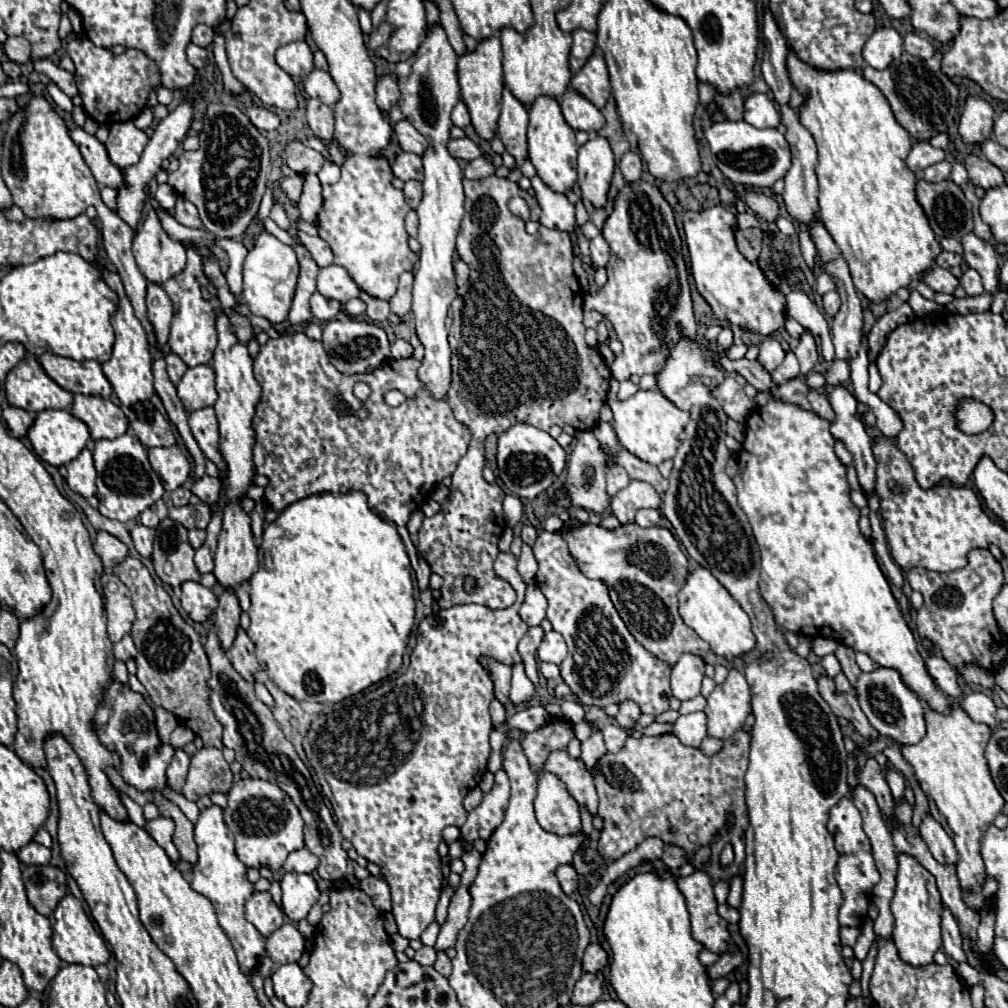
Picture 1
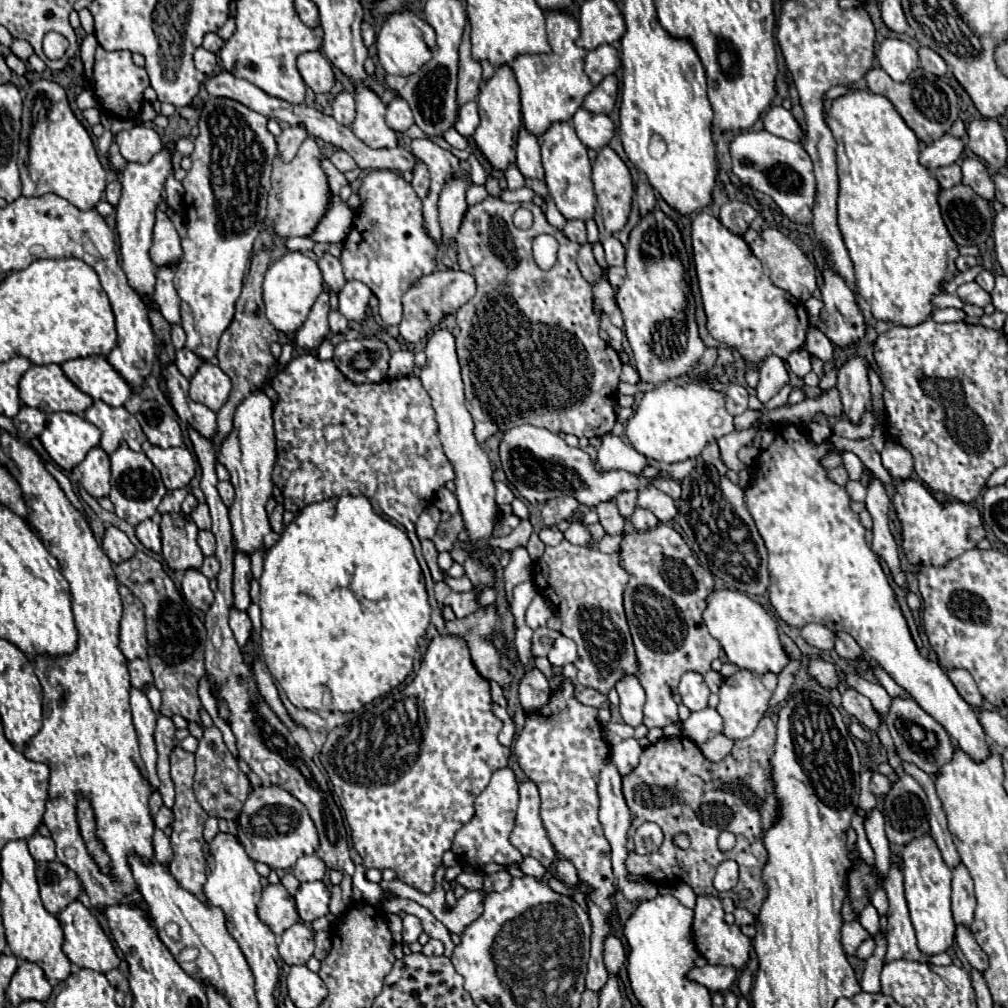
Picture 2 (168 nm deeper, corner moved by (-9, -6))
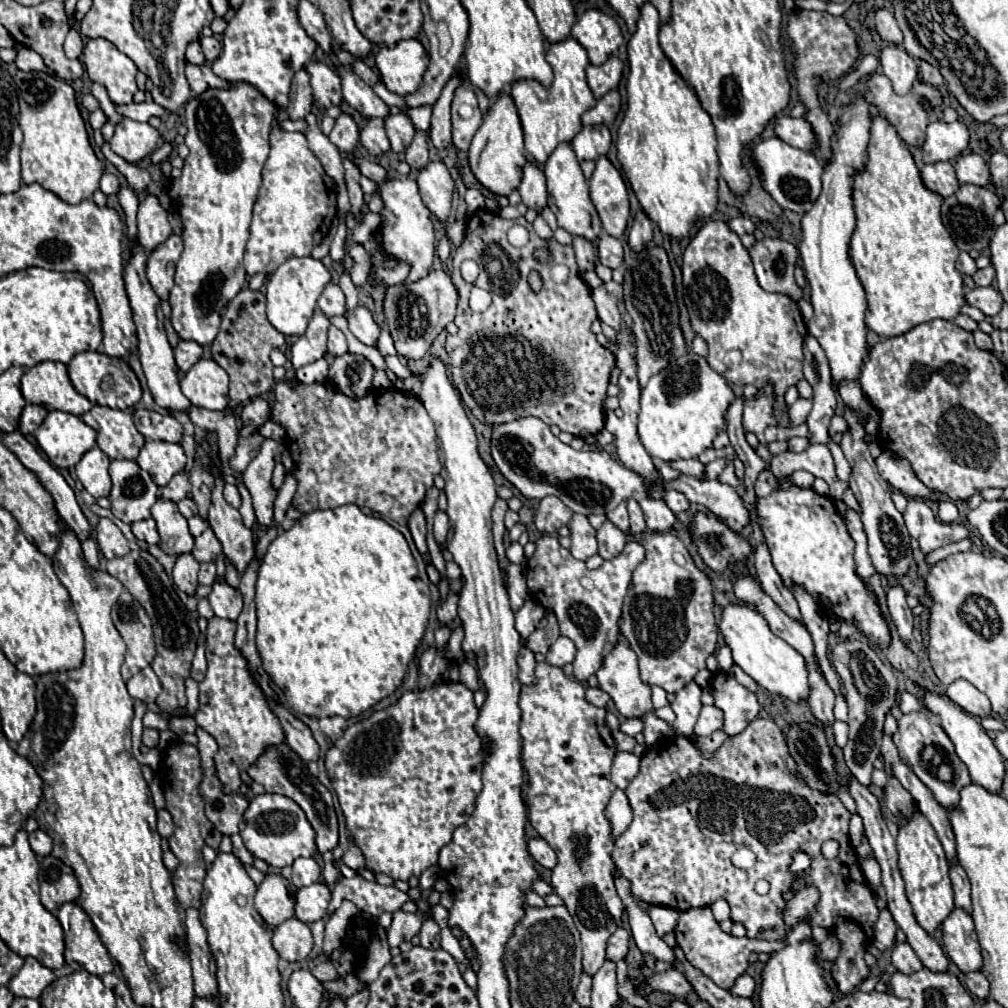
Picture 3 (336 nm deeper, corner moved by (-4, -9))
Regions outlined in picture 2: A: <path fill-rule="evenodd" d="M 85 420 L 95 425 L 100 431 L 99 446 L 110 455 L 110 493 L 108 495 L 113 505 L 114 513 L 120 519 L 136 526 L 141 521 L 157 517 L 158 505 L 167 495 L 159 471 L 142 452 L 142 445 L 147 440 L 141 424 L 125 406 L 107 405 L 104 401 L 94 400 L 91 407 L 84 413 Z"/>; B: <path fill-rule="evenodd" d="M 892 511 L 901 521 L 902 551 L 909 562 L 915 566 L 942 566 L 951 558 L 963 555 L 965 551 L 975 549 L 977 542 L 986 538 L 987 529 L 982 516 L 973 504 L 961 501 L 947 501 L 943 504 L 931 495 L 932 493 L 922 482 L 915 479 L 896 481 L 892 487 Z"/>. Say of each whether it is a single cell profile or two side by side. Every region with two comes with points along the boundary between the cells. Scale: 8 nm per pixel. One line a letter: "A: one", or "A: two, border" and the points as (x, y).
A: two, border (141, 452), (133, 450), (123, 443), (110, 456)
B: one

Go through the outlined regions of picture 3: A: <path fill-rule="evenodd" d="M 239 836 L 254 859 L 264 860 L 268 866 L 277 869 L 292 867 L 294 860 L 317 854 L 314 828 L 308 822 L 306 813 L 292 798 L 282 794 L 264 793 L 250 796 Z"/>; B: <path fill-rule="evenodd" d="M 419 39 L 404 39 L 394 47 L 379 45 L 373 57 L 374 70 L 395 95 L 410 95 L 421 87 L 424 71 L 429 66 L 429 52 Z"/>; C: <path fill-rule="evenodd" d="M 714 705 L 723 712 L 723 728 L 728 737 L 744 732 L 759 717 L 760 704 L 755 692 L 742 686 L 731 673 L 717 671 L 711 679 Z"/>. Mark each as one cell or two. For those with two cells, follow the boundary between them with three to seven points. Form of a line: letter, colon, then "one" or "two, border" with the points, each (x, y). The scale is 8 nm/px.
A: one
B: one
C: one

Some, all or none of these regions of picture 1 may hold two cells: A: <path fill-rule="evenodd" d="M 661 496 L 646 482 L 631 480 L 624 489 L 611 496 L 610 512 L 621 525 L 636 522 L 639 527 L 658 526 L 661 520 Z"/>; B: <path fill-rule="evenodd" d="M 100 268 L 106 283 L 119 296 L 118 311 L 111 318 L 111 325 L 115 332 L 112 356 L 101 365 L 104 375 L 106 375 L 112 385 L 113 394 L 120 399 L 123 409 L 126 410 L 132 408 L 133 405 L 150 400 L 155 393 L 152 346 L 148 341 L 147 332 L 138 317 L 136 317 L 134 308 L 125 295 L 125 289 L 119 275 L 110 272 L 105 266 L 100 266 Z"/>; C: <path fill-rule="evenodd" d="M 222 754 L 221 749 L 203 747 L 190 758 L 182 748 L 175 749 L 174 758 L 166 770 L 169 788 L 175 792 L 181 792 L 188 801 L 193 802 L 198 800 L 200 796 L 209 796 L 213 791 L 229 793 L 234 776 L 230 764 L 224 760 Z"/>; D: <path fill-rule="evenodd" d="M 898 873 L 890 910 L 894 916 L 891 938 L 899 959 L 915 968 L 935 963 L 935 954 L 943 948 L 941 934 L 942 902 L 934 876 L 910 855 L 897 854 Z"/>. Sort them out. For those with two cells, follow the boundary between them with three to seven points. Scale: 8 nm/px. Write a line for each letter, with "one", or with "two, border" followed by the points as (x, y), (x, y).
A: two, border (658, 509), (650, 507), (641, 508), (634, 515), (635, 521)
B: one
C: two, border (191, 758), (186, 775), (181, 791)
D: one

